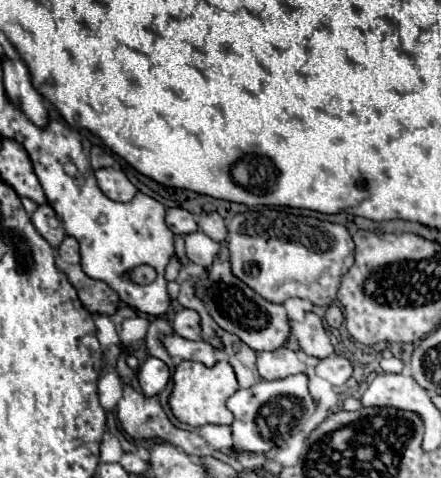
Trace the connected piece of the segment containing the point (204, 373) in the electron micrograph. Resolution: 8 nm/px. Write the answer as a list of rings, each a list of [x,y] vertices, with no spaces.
[[[181,361],[175,367],[171,383],[173,387],[169,393],[169,407],[181,423],[187,423],[191,427],[203,427],[209,423],[231,425],[233,415],[225,407],[225,401],[239,389],[239,385],[229,363],[219,361],[215,367],[205,367],[197,361]]]

